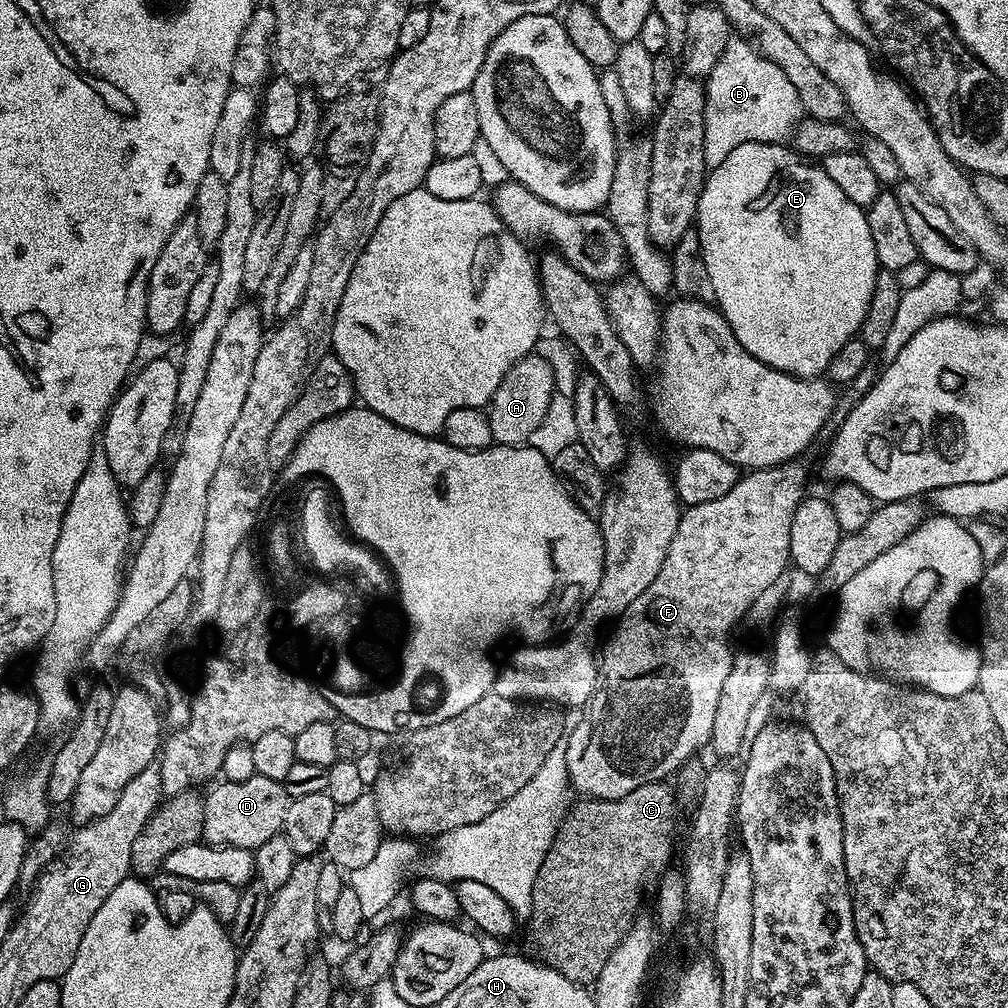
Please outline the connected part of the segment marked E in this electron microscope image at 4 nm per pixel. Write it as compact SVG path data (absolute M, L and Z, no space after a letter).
M746 142L738 146L738 150L730 150L724 161L705 175L704 189L696 207L694 229L700 239L701 256L710 278L715 307L726 318L730 330L734 330L734 338L738 338L738 342L742 342L744 349L754 354L754 358L766 362L766 366L774 370L801 378L823 377L830 366L830 358L834 358L834 354L838 354L838 350L842 350L842 346L846 346L846 342L853 340L859 333L874 294L878 265L874 254L874 238L870 238L867 211L842 194L842 186L830 179L824 167L801 156L791 147L783 143Z

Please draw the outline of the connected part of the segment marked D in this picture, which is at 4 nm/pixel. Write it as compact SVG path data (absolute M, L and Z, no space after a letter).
M261 776L246 778L246 782L224 780L204 796L204 835L207 843L218 847L238 846L255 850L262 842L283 832L283 823L290 799L283 783Z

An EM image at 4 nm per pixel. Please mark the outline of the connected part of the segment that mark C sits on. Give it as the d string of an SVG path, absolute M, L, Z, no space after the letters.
M667 783L638 786L626 798L593 800L580 798L572 804L564 823L557 830L553 845L538 870L534 882L532 948L535 959L547 968L558 970L575 984L595 985L598 974L632 924L641 915L640 895L652 875L664 872L672 856L672 835L676 832L676 793Z

